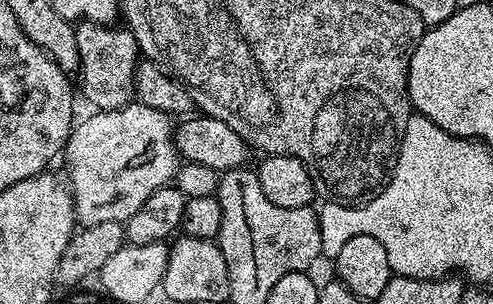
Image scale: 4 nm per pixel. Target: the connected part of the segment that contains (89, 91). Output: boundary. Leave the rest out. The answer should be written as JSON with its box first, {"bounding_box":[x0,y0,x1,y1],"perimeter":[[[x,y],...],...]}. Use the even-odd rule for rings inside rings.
{"bounding_box":[75,21,141,111],"perimeter":[[[80,21],[75,25],[77,39],[77,89],[95,111],[113,111],[132,104],[135,95],[135,68],[141,54],[137,39],[133,39],[130,29],[114,24],[98,25],[92,21]]]}

